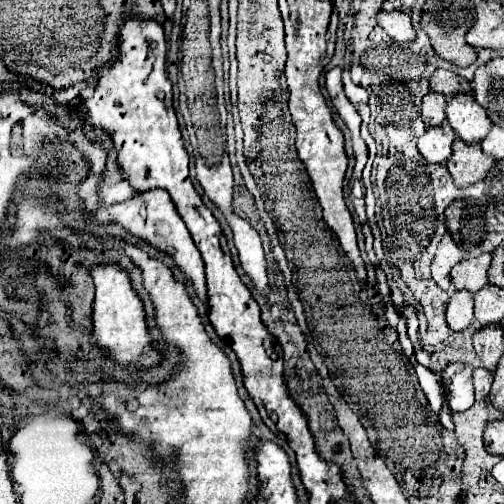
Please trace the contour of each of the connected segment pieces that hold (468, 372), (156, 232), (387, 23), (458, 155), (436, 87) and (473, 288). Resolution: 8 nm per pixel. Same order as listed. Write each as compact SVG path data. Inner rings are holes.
M456 364L456 374L454 374L454 400L448 400L452 412L468 410L474 402L474 384L472 384L472 364Z
M77 127L77 146L84 152L84 156L92 162L92 170L89 171L84 182L77 189L78 196L82 196L84 211L91 216L91 226L108 225L109 222L118 224L121 228L128 230L130 234L146 240L148 244L156 246L156 248L174 248L173 260L186 274L190 276L198 296L204 300L204 304L208 304L206 300L206 282L204 282L204 264L202 264L202 256L198 252L198 248L194 246L190 232L184 224L184 220L180 218L174 202L170 200L170 194L162 188L152 188L148 192L134 192L130 200L124 200L108 207L99 205L98 188L101 181L101 175L106 170L106 148L100 142L91 142L86 139L83 134L82 127ZM79 138L79 139L78 139Z
M380 10L376 16L378 24L388 32L388 36L396 42L408 42L414 38L414 28L412 28L412 20L408 14L402 14L398 10L386 12Z
M456 138L452 144L452 156L448 158L448 172L454 178L458 188L466 188L486 178L488 170L492 168L494 158L484 154L478 142L466 144L464 140Z
M438 68L432 76L430 76L430 90L444 94L446 98L452 98L460 92L468 92L468 82L464 78L460 78L458 74L454 74L452 70L442 70Z
M484 252L478 258L462 260L452 268L452 284L456 290L468 290L468 292L478 292L486 282L488 282L488 266L490 266L492 254Z

